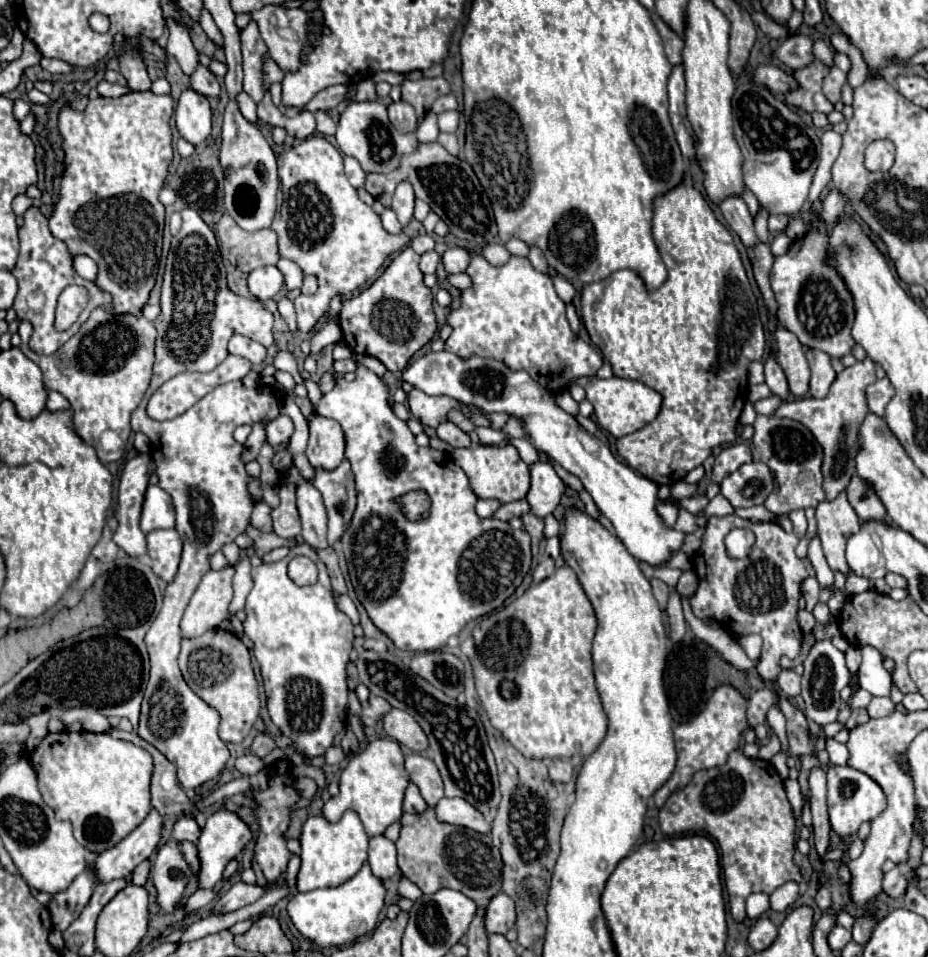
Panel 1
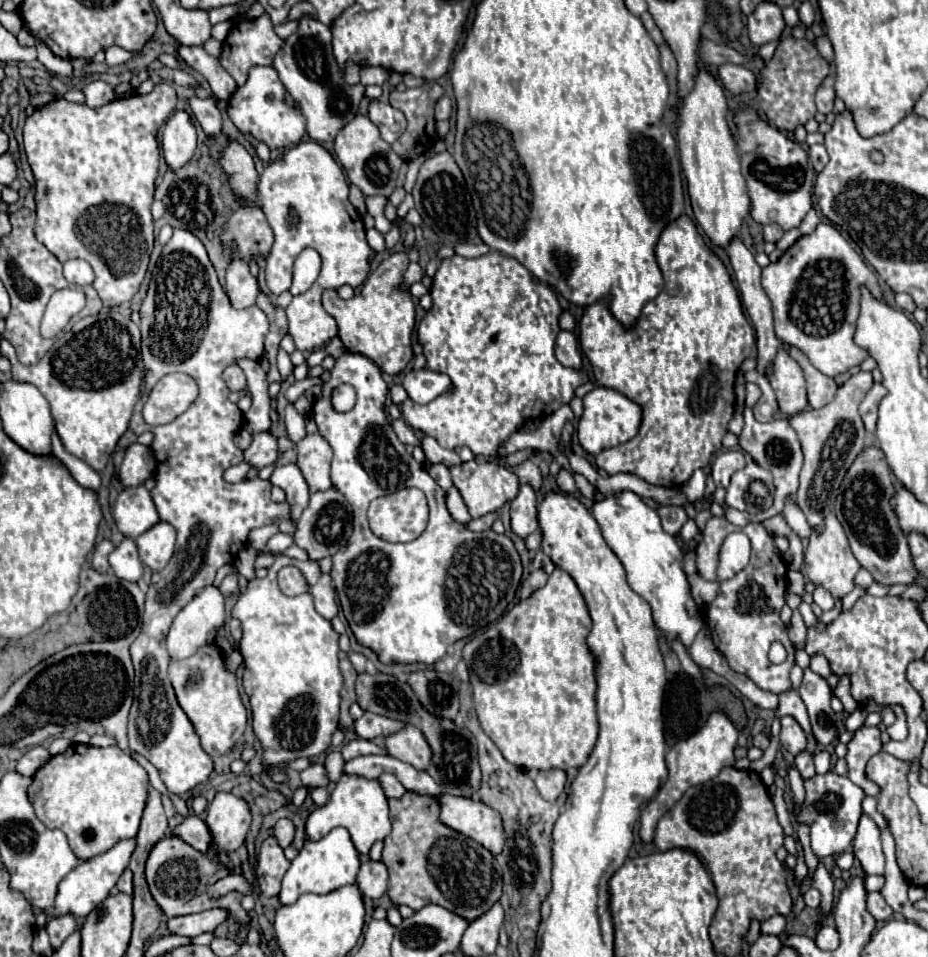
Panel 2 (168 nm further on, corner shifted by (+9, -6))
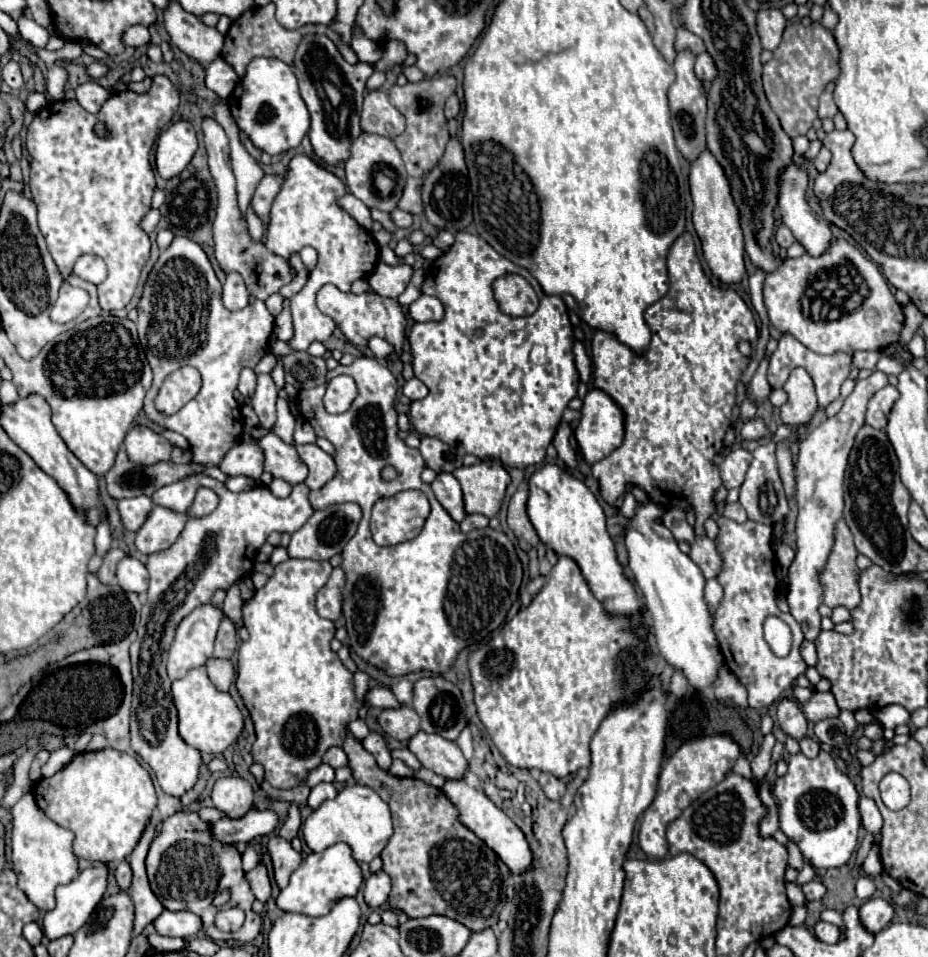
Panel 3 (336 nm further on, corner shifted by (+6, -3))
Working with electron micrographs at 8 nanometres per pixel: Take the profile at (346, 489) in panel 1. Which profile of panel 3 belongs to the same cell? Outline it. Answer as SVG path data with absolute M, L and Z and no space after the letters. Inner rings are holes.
M333 504L325 510L315 510L313 516L291 536L287 546L289 556L293 558L311 558L311 560L329 560L335 554L341 554L345 544L355 536L357 524L361 522L361 508L357 504Z

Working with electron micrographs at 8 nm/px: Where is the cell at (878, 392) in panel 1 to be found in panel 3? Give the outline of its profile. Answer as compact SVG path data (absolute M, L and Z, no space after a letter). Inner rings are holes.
M885 386L881 388L867 404L867 424L871 428L877 428L877 430L883 430L885 424L887 424L887 414L893 406L893 402L899 398L899 392L895 386Z

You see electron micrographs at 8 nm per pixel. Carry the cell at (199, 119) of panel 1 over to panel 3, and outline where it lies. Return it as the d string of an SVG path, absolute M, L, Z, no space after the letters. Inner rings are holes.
M177 120L161 132L157 142L155 166L163 180L177 176L197 152L197 134L191 122Z

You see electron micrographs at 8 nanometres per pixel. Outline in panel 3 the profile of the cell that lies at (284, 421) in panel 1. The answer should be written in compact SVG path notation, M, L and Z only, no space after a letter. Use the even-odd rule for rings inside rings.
M253 440L253 442L239 442L235 448L231 448L223 458L223 462L219 464L219 468L229 476L245 474L257 480L263 474L263 462L265 454L261 452L261 448L257 448L257 442Z

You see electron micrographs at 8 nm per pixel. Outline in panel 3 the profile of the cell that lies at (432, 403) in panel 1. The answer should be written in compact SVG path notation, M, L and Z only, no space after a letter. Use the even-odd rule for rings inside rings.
M459 232L455 244L429 266L421 292L439 298L443 302L445 316L439 322L415 324L409 334L414 376L429 388L427 398L410 403L411 426L423 436L439 438L441 442L457 448L459 456L473 454L477 458L497 458L505 466L513 468L541 464L545 450L561 422L561 414L577 396L579 384L579 374L575 370L571 352L575 340L573 326L561 296L545 294L541 284L525 268L497 254L481 236L473 236L469 232ZM517 273L527 280L533 280L533 288L541 296L539 308L531 316L523 318L503 314L491 288L499 276Z

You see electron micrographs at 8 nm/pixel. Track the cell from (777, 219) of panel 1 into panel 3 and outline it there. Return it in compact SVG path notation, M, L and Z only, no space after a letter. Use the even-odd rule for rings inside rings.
M781 224L781 226L775 230L775 240L777 240L777 244L779 244L781 248L789 248L789 246L795 242L791 230L789 230L785 224Z

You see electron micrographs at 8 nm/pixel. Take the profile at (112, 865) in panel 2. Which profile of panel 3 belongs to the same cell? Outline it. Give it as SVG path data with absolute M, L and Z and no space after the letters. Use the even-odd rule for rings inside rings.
M95 864L95 866L89 866L83 872L79 872L79 876L73 878L69 884L57 886L57 892L55 892L57 906L53 910L49 910L43 918L43 930L49 940L61 938L65 934L75 934L87 922L87 918L91 916L91 912L95 910L95 906L99 904L99 900L103 898L105 890L107 890L107 876L109 876L107 866Z

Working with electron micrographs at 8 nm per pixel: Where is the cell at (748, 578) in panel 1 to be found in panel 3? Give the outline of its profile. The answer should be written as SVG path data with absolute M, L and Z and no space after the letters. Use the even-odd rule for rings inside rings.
M717 518L719 534L715 538L715 546L719 556L723 558L721 572L717 582L723 586L725 596L715 614L715 634L725 656L725 666L745 684L749 692L749 706L755 710L771 706L775 700L789 690L799 674L805 674L807 664L799 654L799 646L803 640L803 632L799 624L789 624L793 632L793 646L787 658L779 658L771 652L769 644L763 638L763 622L767 616L785 618L777 608L777 560L773 552L773 526L757 524L747 520L745 524L737 524L729 518Z

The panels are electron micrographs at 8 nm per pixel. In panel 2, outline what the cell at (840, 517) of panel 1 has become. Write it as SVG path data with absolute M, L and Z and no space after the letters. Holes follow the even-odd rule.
M830 513L826 515L826 527L820 535L810 535L810 545L804 553L804 575L824 587L832 597L840 599L844 595L848 595L856 585L854 585L854 575L858 573L860 569L860 563L854 559L852 551L850 551L850 545L848 545L848 539L846 539L846 533L842 529L842 525L838 523L836 515Z

